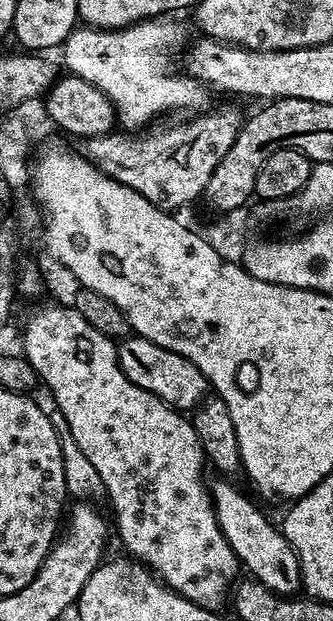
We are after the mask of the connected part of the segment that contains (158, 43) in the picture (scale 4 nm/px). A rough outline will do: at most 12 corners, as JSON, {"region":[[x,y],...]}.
{"region":[[172,19],[77,27],[67,72],[143,125],[200,111],[209,90],[168,56],[189,44]]}

